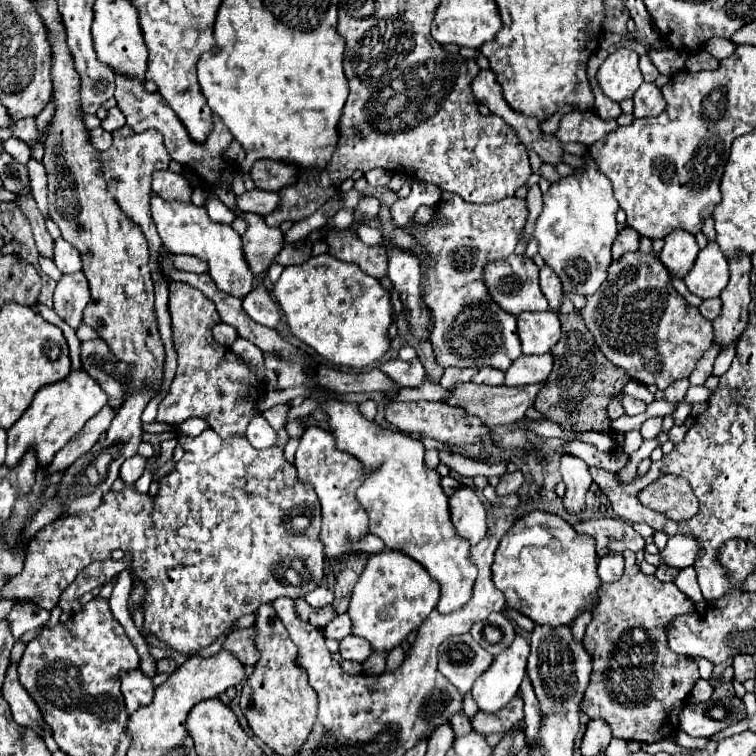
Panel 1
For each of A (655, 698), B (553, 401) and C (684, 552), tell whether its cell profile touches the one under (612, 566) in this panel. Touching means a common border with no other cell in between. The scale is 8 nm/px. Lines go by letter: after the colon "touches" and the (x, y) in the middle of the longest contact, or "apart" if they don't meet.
A: touches (622, 573)
B: apart
C: apart

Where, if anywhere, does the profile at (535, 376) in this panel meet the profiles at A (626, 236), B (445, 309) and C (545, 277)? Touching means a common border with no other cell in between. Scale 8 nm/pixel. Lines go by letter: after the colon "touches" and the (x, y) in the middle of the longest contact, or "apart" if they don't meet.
A: apart
B: touches (512, 362)
C: apart

